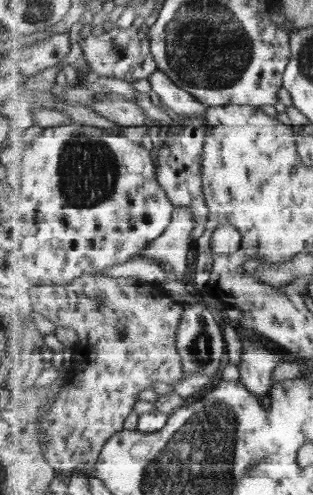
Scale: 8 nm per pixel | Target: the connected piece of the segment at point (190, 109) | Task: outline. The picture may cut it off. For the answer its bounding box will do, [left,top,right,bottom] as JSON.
[148,68,208,118]

